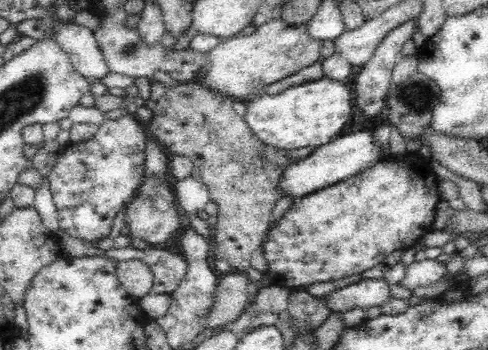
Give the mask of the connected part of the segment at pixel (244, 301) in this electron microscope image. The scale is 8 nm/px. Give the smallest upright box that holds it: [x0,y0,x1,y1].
[206,270,251,329]

